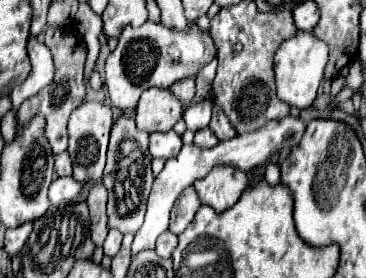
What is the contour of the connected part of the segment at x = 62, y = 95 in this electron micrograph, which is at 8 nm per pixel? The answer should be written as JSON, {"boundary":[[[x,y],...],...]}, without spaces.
{"boundary":[[[46,27],[46,39],[44,43],[50,47],[52,55],[54,55],[54,65],[56,65],[56,75],[52,79],[52,83],[48,87],[44,87],[36,97],[30,97],[28,101],[24,101],[24,105],[18,111],[18,125],[16,125],[16,135],[22,133],[22,129],[28,125],[28,121],[34,115],[42,115],[46,119],[46,127],[44,127],[44,135],[52,147],[52,153],[58,155],[62,151],[66,151],[66,141],[68,141],[68,133],[66,133],[66,123],[70,113],[84,103],[84,61],[86,61],[86,45],[74,35],[68,33],[68,29],[58,29],[58,27]]]}

